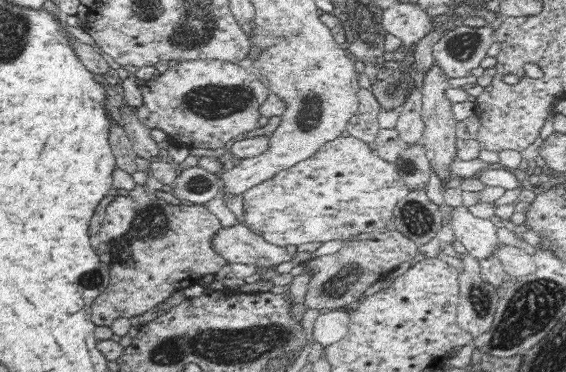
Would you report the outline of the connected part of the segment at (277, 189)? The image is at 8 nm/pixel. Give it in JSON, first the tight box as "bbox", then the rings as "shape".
{"bbox":[242,136,408,246],"shape":[[[338,136],[312,158],[247,189],[242,194],[243,217],[246,226],[274,245],[295,246],[302,245],[302,241],[326,243],[384,227],[393,219],[395,205],[408,192],[396,165],[383,161],[360,139]]]}

